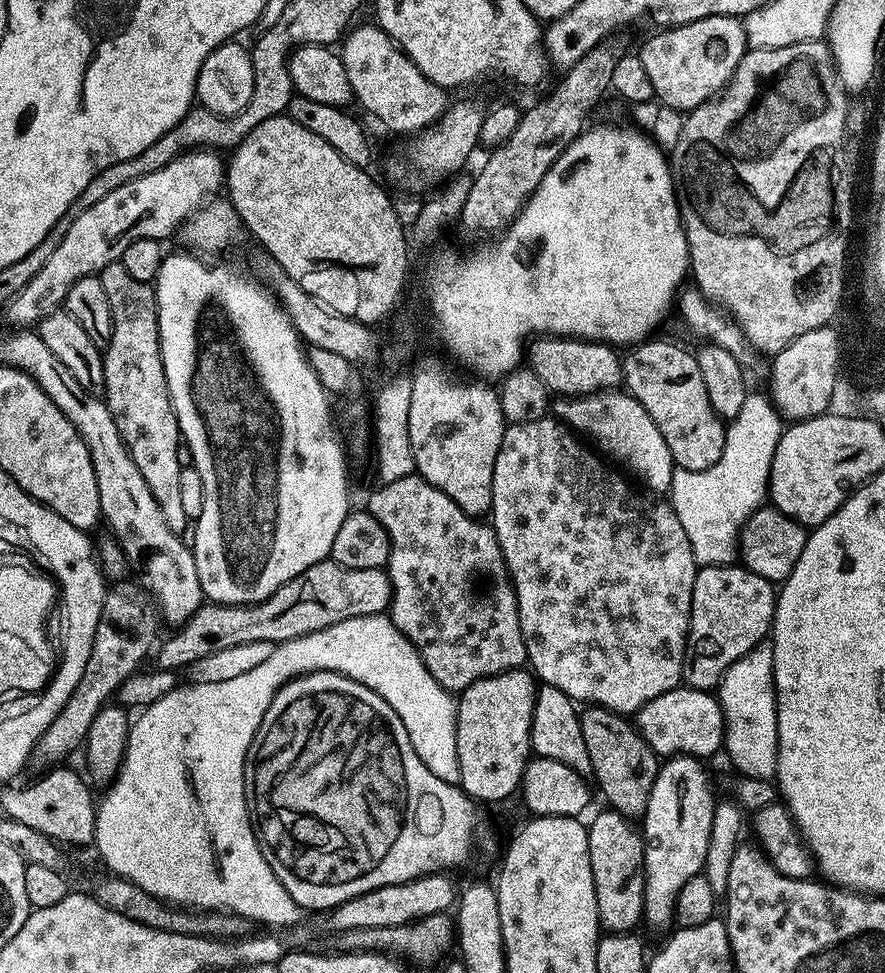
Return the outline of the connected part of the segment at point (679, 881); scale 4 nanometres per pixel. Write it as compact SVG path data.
M673 756L660 766L654 786L650 790L650 802L642 817L644 838L644 920L652 924L672 924L676 899L690 878L701 875L710 844L711 824L714 822L718 796L712 793L712 780L704 769L705 761L694 756Z

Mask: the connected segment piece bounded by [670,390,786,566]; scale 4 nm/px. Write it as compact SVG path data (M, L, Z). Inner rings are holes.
M756 390L749 391L746 402L742 402L742 410L738 410L733 420L727 421L722 458L718 458L718 462L714 462L710 470L676 468L673 471L670 503L678 514L678 522L682 522L682 530L686 530L686 538L690 538L690 550L697 565L737 563L740 531L744 528L744 523L765 503L768 496L770 466L774 462L774 450L785 427L785 421L771 399L763 391L762 393Z

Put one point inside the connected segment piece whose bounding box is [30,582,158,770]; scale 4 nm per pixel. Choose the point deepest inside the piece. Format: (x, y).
(127, 629)

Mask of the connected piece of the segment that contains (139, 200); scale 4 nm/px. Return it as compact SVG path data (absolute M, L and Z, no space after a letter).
M193 150L166 162L162 170L154 170L154 174L146 174L142 178L134 178L134 182L126 182L126 186L118 186L118 190L110 190L102 202L94 202L90 210L72 217L70 230L66 230L66 238L58 242L54 254L30 278L30 282L3 309L4 316L11 327L16 330L28 330L39 325L42 318L57 311L63 305L66 294L70 294L70 286L78 282L78 278L95 276L106 266L117 263L121 254L138 238L154 238L163 241L177 231L180 225L198 211L209 198L221 191L226 180L226 160L216 150Z

